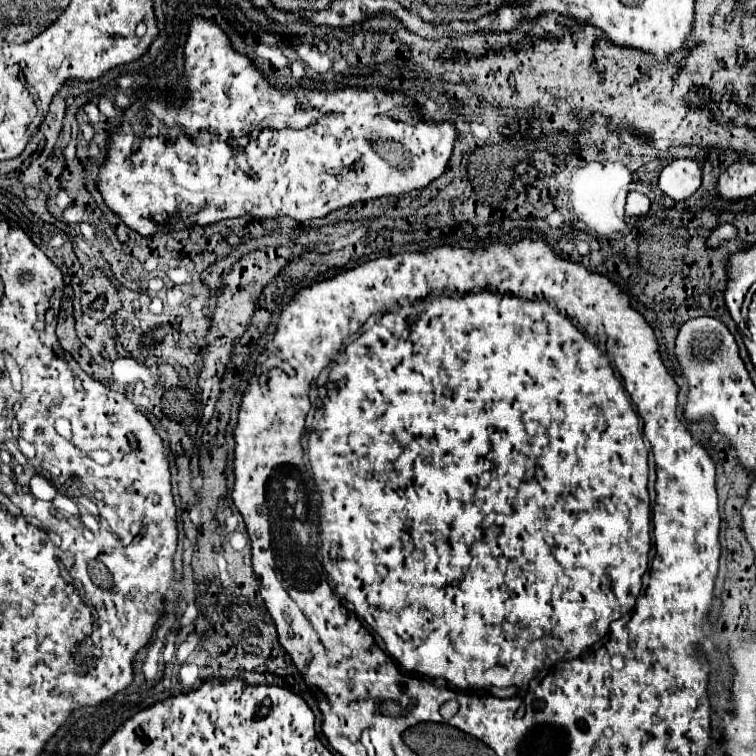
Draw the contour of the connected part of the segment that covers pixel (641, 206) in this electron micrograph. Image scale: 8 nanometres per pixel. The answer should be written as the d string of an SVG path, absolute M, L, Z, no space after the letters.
M631 191L627 195L627 215L637 215L643 217L643 213L647 213L647 209L651 209L651 201L647 195Z

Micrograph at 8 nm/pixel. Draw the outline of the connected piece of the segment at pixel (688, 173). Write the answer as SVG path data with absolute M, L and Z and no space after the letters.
M675 159L659 177L659 189L673 201L689 199L701 185L701 169L693 159Z

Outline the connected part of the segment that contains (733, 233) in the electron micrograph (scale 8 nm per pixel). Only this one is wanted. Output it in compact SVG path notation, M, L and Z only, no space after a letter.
M721 223L711 231L707 239L707 247L719 247L723 241L731 241L731 239L737 239L737 227L731 223Z

